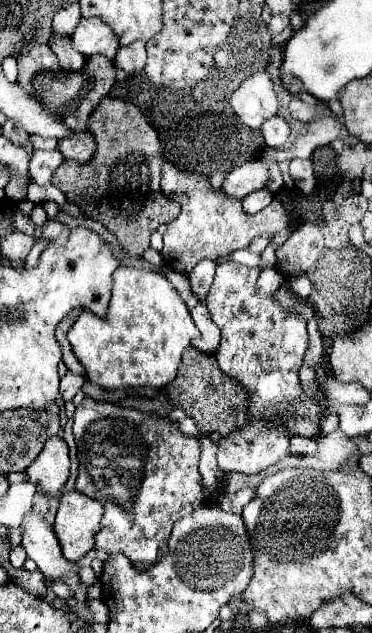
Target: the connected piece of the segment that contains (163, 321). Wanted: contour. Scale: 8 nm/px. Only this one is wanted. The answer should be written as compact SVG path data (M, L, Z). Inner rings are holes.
M118 267L113 274L108 317L100 319L90 311L82 311L68 331L68 341L84 365L88 381L106 391L120 387L160 389L176 377L180 355L196 335L200 333L184 299L162 273Z

